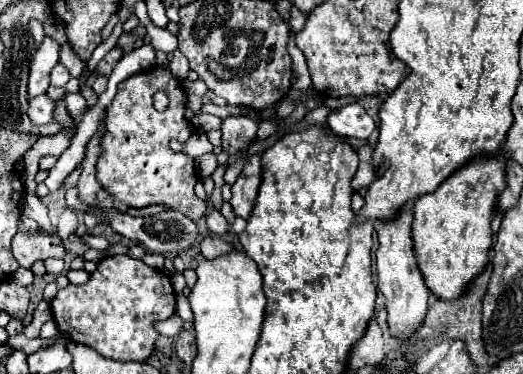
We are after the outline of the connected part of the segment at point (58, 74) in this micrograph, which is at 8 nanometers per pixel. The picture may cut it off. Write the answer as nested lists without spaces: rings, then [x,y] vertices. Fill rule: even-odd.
[[[58,63],[58,65],[52,69],[52,73],[50,73],[50,85],[54,85],[54,87],[66,87],[68,81],[70,81],[68,69],[66,69],[62,63]]]

